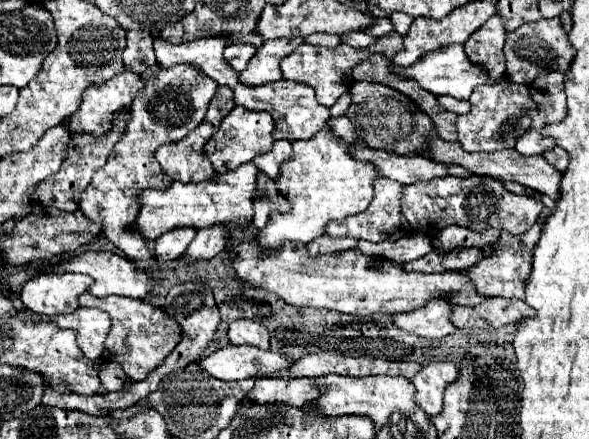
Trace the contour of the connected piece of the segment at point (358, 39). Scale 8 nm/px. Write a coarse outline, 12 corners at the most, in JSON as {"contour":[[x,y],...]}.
{"contour":[[364,32],[342,34],[340,40],[352,48],[368,48],[376,38]]}

